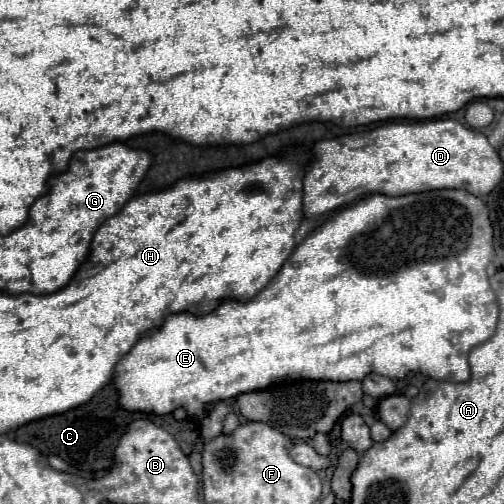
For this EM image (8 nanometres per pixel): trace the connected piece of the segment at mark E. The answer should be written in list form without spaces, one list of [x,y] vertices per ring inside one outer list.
[[[441,189],[441,191],[425,191],[425,193],[411,193],[401,197],[387,197],[387,195],[367,195],[339,213],[331,215],[321,227],[317,227],[285,261],[281,271],[271,279],[271,283],[259,291],[251,301],[223,301],[217,311],[209,315],[195,317],[191,313],[175,313],[165,319],[161,329],[151,329],[145,333],[137,345],[125,355],[117,369],[115,369],[115,385],[121,393],[121,407],[127,411],[145,411],[165,415],[171,413],[175,407],[183,405],[187,413],[195,419],[203,419],[203,407],[211,401],[221,401],[229,397],[237,397],[247,391],[265,389],[267,385],[293,381],[293,379],[333,379],[333,381],[361,381],[367,373],[377,373],[389,379],[403,379],[407,373],[421,373],[425,377],[463,383],[471,377],[467,355],[473,347],[485,343],[493,337],[499,317],[499,305],[493,289],[489,287],[487,279],[487,265],[493,261],[493,229],[489,223],[487,205],[471,195],[469,191],[461,189]]]

